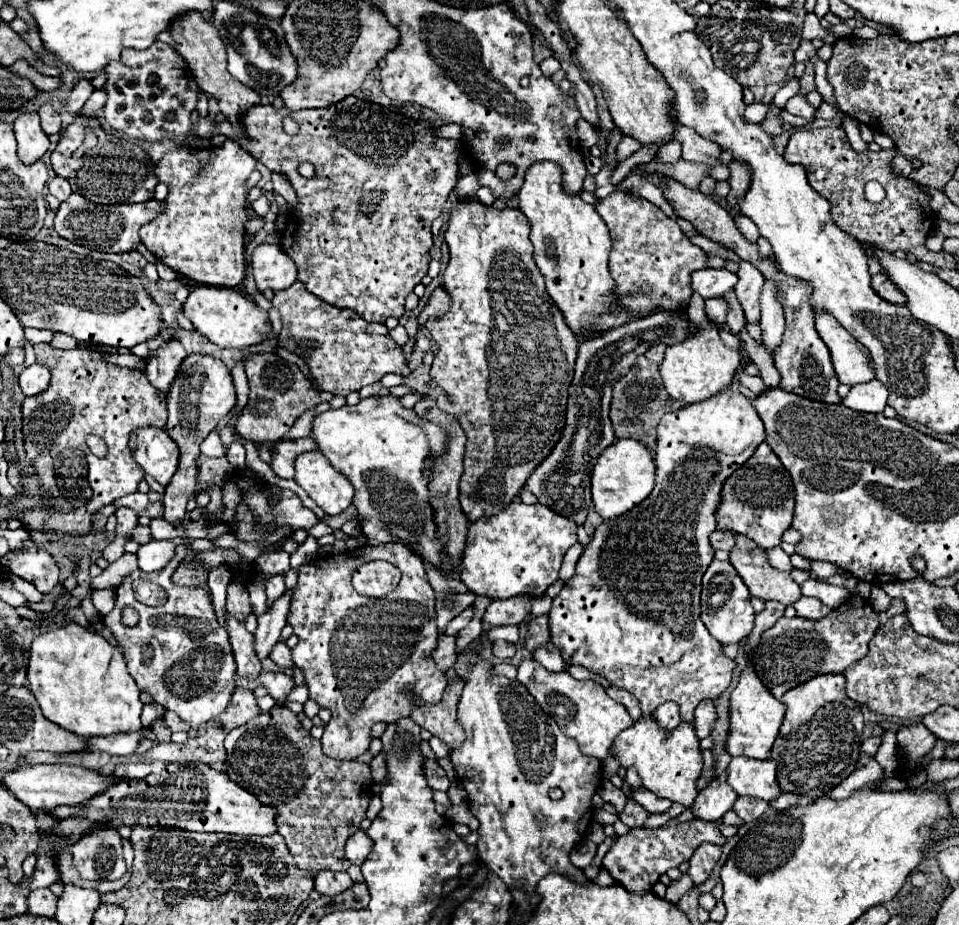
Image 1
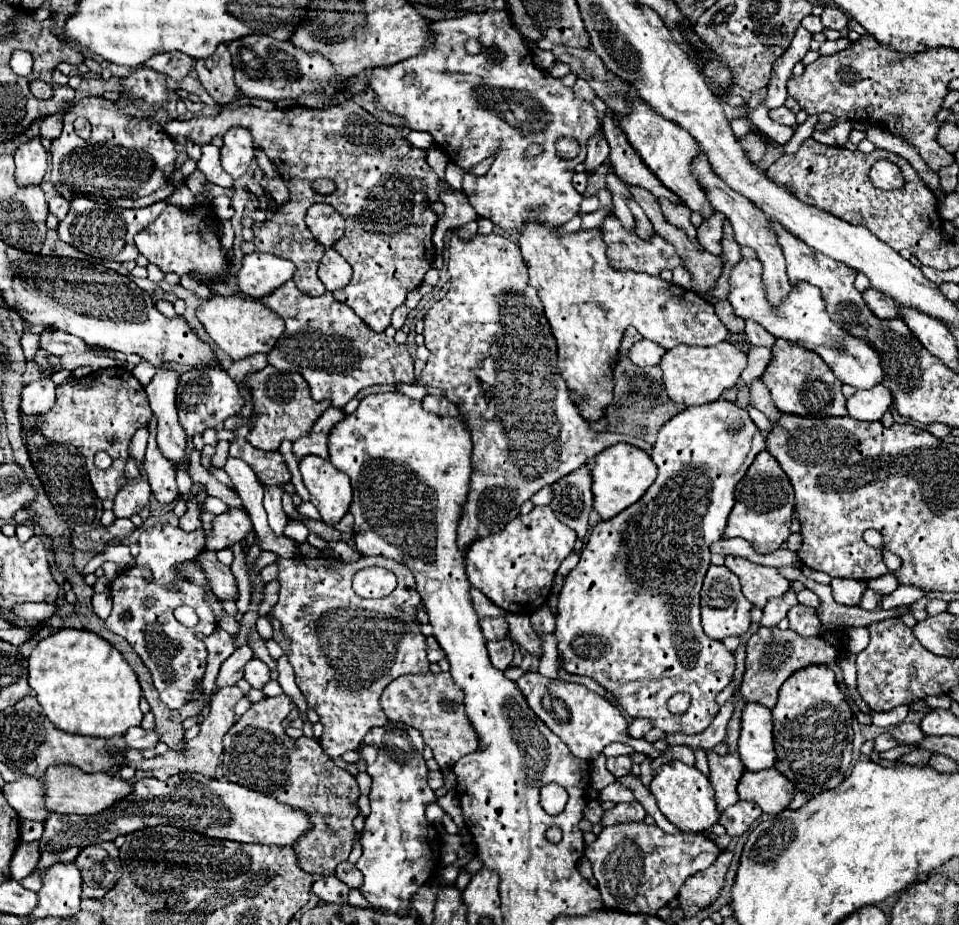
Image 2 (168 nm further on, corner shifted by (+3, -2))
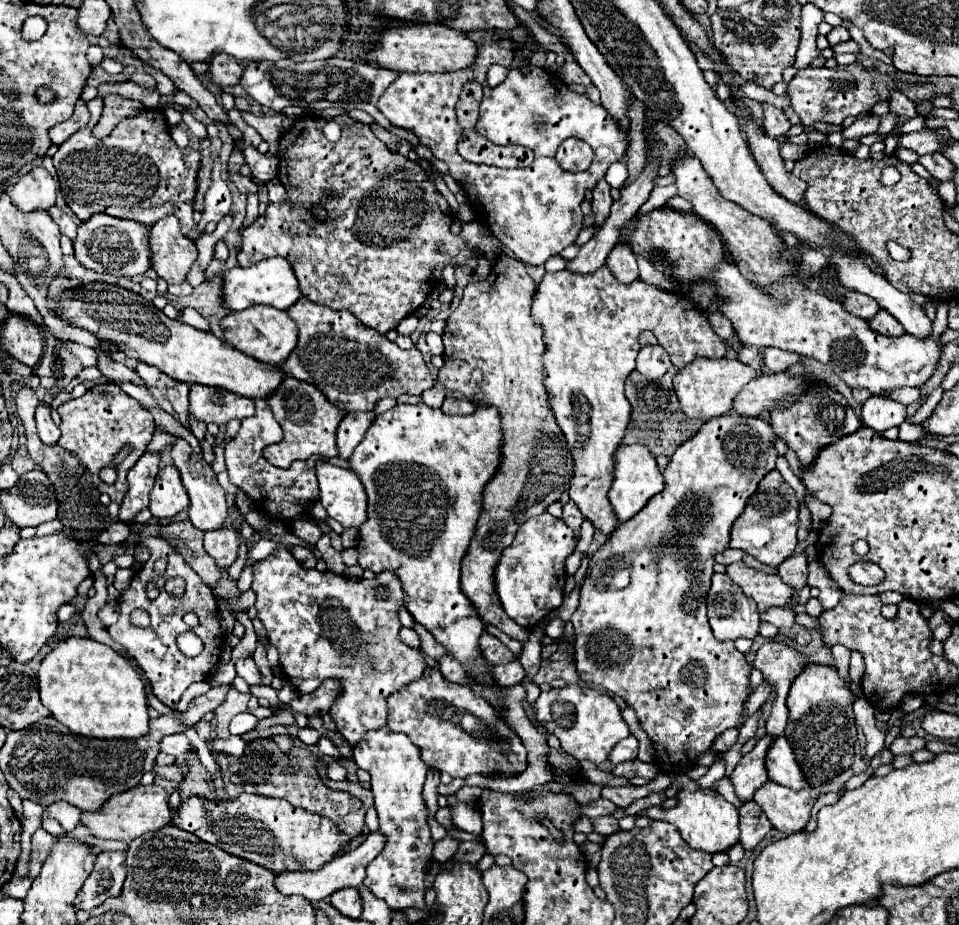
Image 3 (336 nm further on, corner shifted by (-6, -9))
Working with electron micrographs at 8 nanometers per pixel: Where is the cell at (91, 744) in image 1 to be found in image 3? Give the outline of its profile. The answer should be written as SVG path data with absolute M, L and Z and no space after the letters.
M170 734L170 736L164 736L160 742L160 750L172 756L180 756L188 748L190 748L190 740L184 734Z

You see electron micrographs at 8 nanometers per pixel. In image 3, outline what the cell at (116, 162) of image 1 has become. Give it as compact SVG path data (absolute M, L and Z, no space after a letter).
M96 96L94 100L88 102L88 110L92 114L90 124L86 128L82 128L80 132L74 132L72 138L68 138L64 144L60 144L58 152L54 154L54 166L56 166L60 190L62 190L66 204L72 208L72 212L80 220L88 220L92 214L104 212L114 218L136 220L144 226L152 226L162 216L174 212L182 220L180 224L184 228L188 228L188 234L196 232L198 224L192 218L192 212L194 212L192 202L194 202L194 194L196 194L196 172L200 166L200 152L196 152L192 148L182 150L174 144L160 108L150 108L150 110L140 112L138 116L124 118L112 130L112 134L108 138L96 140L96 138L92 138L90 130L98 124L98 118L102 114L102 104L104 102L100 96Z

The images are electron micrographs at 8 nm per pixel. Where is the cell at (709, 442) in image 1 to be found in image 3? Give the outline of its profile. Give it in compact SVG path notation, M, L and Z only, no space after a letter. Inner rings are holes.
M724 414L724 416L716 416L708 422L702 424L700 432L696 432L692 438L688 438L688 442L684 442L680 448L676 448L676 452L670 456L668 466L664 468L664 478L666 478L666 486L662 492L658 492L644 510L640 510L632 520L626 520L624 524L620 524L612 536L606 540L604 546L600 546L600 550L594 552L594 556L590 558L590 566L584 578L584 584L580 588L580 606L576 608L576 612L572 614L572 624L576 630L576 640L574 640L574 652L576 652L576 668L578 668L578 676L584 684L588 686L596 686L596 688L604 688L606 692L612 692L614 696L622 698L630 708L636 710L636 716L640 720L640 726L646 730L646 734L650 736L654 750L656 750L656 762L664 768L664 772L668 774L678 774L678 772L670 772L670 770L684 770L678 766L694 766L696 764L696 756L710 750L712 742L716 740L718 734L722 734L728 728L736 728L740 714L742 714L742 704L748 698L748 676L752 666L746 662L744 654L738 652L734 648L734 642L718 642L710 630L708 624L708 616L706 616L706 594L710 588L710 578L714 574L712 566L714 566L714 556L718 552L722 552L724 548L728 548L730 542L730 528L736 522L736 518L744 512L746 500L754 494L758 482L776 466L776 448L774 448L774 432L772 426L766 424L762 418L754 418L754 416L732 416L732 414ZM628 568L630 570L630 584L626 588L620 590L610 590L610 586L606 584L604 576L616 570ZM690 708L692 714L684 716L684 710ZM676 766L676 768L674 768Z

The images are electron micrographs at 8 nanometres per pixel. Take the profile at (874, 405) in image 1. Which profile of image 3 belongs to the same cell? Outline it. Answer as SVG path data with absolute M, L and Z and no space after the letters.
M870 396L862 404L862 424L876 432L900 426L904 420L906 420L906 406L896 400L888 400L886 396Z

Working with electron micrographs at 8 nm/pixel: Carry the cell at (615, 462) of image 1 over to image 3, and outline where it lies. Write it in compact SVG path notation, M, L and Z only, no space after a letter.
M622 444L616 450L614 460L616 460L616 476L614 476L614 484L608 492L608 500L614 508L616 518L620 522L626 522L634 514L638 514L654 494L658 494L664 488L664 476L660 472L654 456L648 452L646 446L640 446L640 444L634 444L634 446Z

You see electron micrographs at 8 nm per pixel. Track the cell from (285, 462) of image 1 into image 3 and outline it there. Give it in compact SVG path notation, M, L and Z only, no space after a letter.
M352 412L346 414L338 426L336 434L336 446L338 446L338 458L348 460L354 452L354 448L364 438L370 422L374 420L372 412Z

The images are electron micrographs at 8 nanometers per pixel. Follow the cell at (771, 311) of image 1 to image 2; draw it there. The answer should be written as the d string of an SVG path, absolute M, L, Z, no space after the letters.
M699 155L699 161L695 161L695 175L699 177L699 181L703 181L703 185L707 185L707 197L711 197L711 205L717 211L721 211L727 217L727 221L731 223L733 233L735 233L735 241L739 245L747 245L747 247L757 251L759 261L763 263L763 285L767 289L767 297L771 297L771 303L777 305L777 301L781 301L789 293L791 283L787 279L785 257L783 257L781 245L777 243L777 237L771 231L767 217L759 209L755 209L755 205L751 205L747 199L743 199L743 195L735 193L719 177L715 177L715 173L709 169L709 161L705 155Z

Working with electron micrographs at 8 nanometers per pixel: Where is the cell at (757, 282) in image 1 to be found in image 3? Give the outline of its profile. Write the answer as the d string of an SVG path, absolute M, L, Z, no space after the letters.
M764 348L764 364L772 372L782 372L796 362L798 362L798 356L794 352L786 352L780 348Z

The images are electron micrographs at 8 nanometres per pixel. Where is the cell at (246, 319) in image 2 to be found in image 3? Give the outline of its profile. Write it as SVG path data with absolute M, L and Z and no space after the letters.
M250 306L240 312L230 312L228 316L220 320L220 326L222 326L226 342L232 348L238 348L246 356L252 356L272 366L282 364L288 358L288 354L294 350L298 340L296 322L292 322L284 310L278 310L272 306Z

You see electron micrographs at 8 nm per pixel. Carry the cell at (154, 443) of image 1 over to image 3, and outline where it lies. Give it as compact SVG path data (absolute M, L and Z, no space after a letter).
M166 466L156 476L156 486L150 494L150 512L156 518L170 518L190 506L186 488L176 466Z

